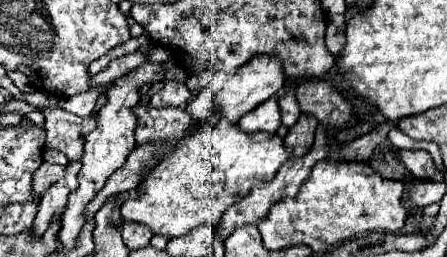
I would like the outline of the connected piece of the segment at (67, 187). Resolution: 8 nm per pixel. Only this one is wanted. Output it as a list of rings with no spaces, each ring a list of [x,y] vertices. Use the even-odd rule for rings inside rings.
[[[69,163],[69,171],[65,173],[63,179],[59,179],[57,183],[53,183],[53,187],[49,187],[49,191],[45,191],[45,195],[41,197],[39,203],[39,211],[31,229],[31,239],[37,241],[41,239],[41,235],[45,233],[45,229],[51,225],[51,221],[57,217],[57,213],[61,213],[61,209],[67,203],[69,193],[73,193],[77,189],[77,171],[81,169],[81,163]]]

